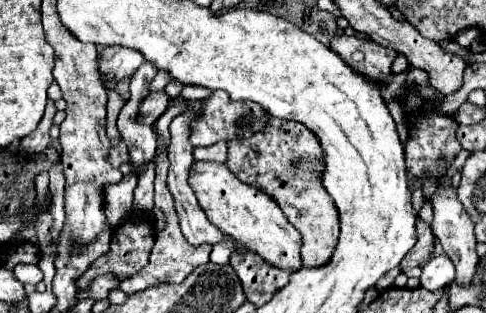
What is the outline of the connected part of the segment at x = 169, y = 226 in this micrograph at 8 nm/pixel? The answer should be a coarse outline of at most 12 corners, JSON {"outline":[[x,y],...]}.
{"outline":[[157,152],[155,208],[165,216],[149,264],[119,284],[125,294],[183,282],[209,262],[211,246],[189,246],[165,186],[167,152]]}

